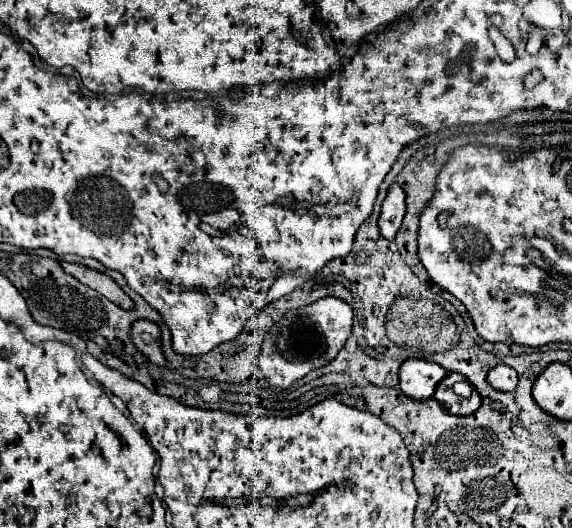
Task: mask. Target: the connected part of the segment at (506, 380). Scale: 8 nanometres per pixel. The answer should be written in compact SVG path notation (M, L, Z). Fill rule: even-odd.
M498 364L496 368L492 368L492 370L488 372L488 382L490 382L496 390L510 392L510 390L516 388L518 376L516 376L516 370L514 370L514 368L504 366L504 364Z

